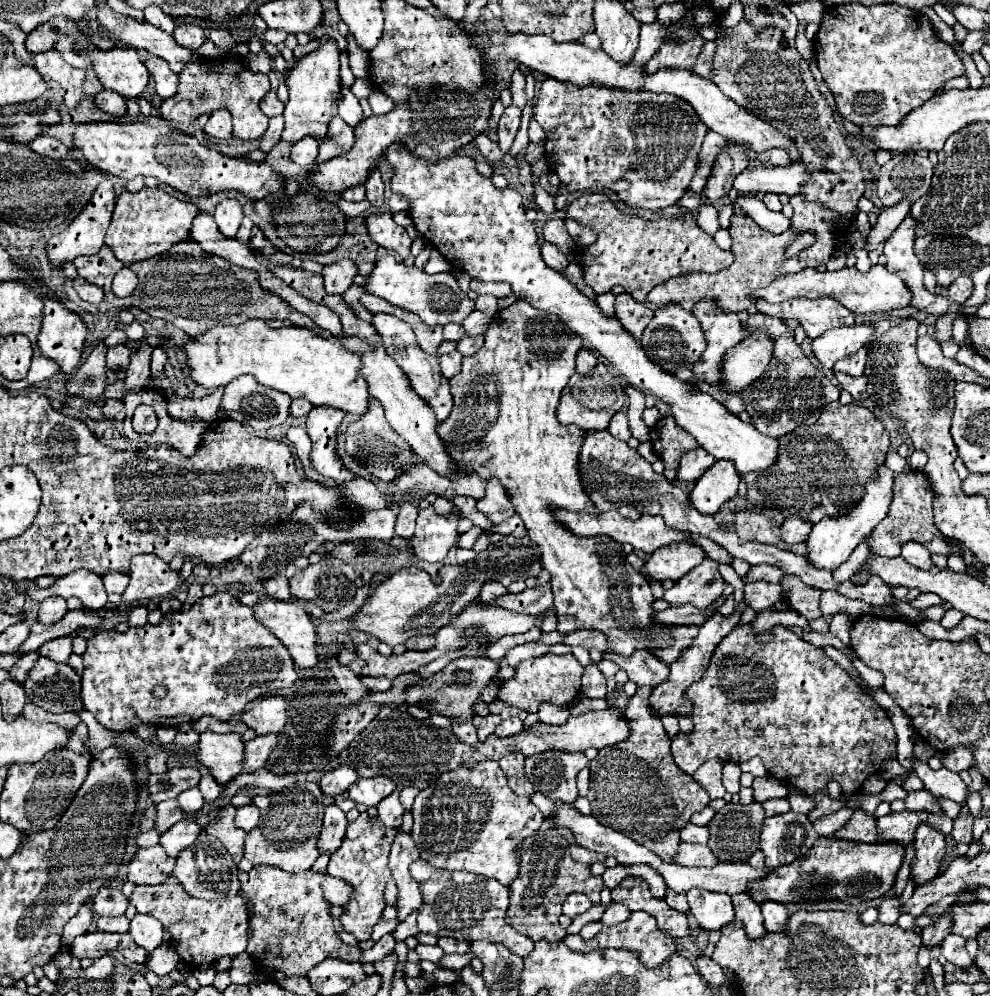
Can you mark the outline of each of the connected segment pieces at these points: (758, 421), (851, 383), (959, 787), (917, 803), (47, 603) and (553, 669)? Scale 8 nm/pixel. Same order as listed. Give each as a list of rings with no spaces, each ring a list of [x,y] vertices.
[[[754,313],[748,317],[744,327],[748,331],[764,329],[774,337],[774,355],[768,369],[742,395],[746,411],[752,415],[754,427],[760,433],[770,437],[786,435],[804,423],[814,423],[820,417],[824,405],[838,401],[840,389],[832,385],[832,381],[816,365],[812,365],[810,357],[796,343],[794,331],[784,323],[784,319],[764,313]]]
[[[836,373],[836,379],[842,389],[846,389],[856,401],[866,399],[866,379],[864,377],[852,377],[846,373]]]
[[[914,761],[914,771],[916,775],[924,781],[924,787],[934,795],[934,797],[948,797],[956,803],[962,803],[966,799],[966,783],[960,779],[958,773],[952,773],[948,769],[938,769],[932,771],[928,763]]]
[[[918,789],[918,791],[910,791],[904,799],[906,803],[906,809],[910,811],[918,811],[920,807],[924,807],[926,811],[932,811],[932,813],[938,813],[942,811],[942,807],[938,805],[938,801],[926,791],[926,789]]]
[[[58,595],[46,597],[46,599],[40,603],[38,621],[44,623],[44,625],[52,625],[52,623],[60,621],[60,619],[66,615],[66,611],[68,611],[68,607],[66,607],[66,599],[64,599],[64,597],[58,597]]]
[[[572,653],[566,655],[542,655],[538,659],[528,659],[524,663],[520,663],[516,667],[516,673],[510,681],[506,681],[500,691],[498,691],[498,699],[508,703],[510,707],[518,707],[526,713],[534,713],[538,711],[538,705],[542,701],[548,701],[552,705],[568,707],[574,697],[580,693],[580,675],[582,675],[584,667],[576,661],[576,657]]]

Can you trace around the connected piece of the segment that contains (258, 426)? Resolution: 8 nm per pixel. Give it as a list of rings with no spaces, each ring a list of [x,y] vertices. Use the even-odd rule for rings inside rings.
[[[242,375],[242,377],[238,377],[238,379],[234,379],[232,383],[226,385],[220,407],[228,413],[230,419],[240,421],[254,431],[268,431],[272,427],[280,427],[280,425],[286,423],[290,401],[292,401],[290,395],[284,395],[276,389],[260,385],[252,375]]]

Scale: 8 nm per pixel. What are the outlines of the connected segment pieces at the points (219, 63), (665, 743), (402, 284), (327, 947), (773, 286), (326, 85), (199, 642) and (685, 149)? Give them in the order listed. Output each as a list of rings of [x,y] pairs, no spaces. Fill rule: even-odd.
[[[238,57],[228,59],[198,59],[184,65],[178,91],[174,97],[162,99],[160,117],[172,123],[192,123],[198,115],[210,113],[216,107],[226,107],[234,121],[234,137],[256,139],[262,137],[268,127],[268,117],[260,111],[260,99],[270,91],[270,79],[264,73],[252,73]]]
[[[638,687],[636,695],[630,697],[630,703],[626,707],[626,715],[632,723],[630,739],[622,741],[612,747],[604,747],[598,751],[598,757],[590,761],[590,791],[588,801],[592,805],[592,815],[602,823],[616,831],[622,831],[624,835],[630,835],[636,843],[648,847],[652,853],[656,853],[664,861],[674,861],[674,855],[678,853],[680,845],[680,827],[690,821],[692,813],[700,811],[704,805],[708,805],[710,797],[706,789],[696,783],[694,779],[660,779],[660,771],[664,767],[672,767],[674,759],[670,755],[670,737],[658,717],[658,713],[650,707],[650,693],[652,687]]]
[[[386,253],[376,259],[372,273],[366,277],[364,289],[372,295],[378,295],[386,301],[390,301],[396,307],[402,307],[410,313],[416,313],[426,325],[444,325],[444,323],[462,323],[468,313],[474,309],[474,301],[458,287],[456,279],[446,273],[428,275],[426,271],[418,267],[408,267],[404,263],[398,263],[394,255]]]
[[[254,865],[248,873],[250,879],[240,887],[240,895],[252,901],[250,937],[246,953],[254,957],[264,971],[282,975],[306,975],[312,967],[328,957],[342,961],[362,963],[362,949],[346,945],[336,931],[330,903],[324,899],[322,883],[326,873],[308,869],[300,875],[270,867]]]
[[[874,265],[868,273],[860,273],[856,267],[844,267],[840,271],[816,271],[812,267],[806,267],[798,273],[778,275],[768,287],[756,289],[756,299],[766,299],[770,303],[780,303],[790,297],[834,297],[840,303],[844,303],[846,309],[854,313],[870,313],[870,311],[894,311],[900,307],[906,307],[910,303],[910,291],[904,285],[904,281],[890,273],[884,265]]]
[[[328,39],[320,43],[318,49],[304,55],[288,73],[286,85],[290,91],[290,99],[284,109],[284,131],[282,139],[296,143],[304,135],[314,135],[324,139],[328,133],[328,123],[336,115],[338,109],[338,95],[340,95],[340,49],[336,39]]]
[[[216,591],[214,595],[210,597],[202,597],[198,599],[188,611],[178,611],[178,613],[170,613],[170,615],[164,615],[162,623],[158,625],[150,625],[146,623],[144,627],[130,627],[126,633],[118,633],[114,629],[110,631],[100,631],[100,633],[94,633],[90,639],[88,639],[88,649],[86,653],[82,655],[84,657],[84,673],[82,673],[82,681],[84,681],[84,709],[88,709],[106,729],[110,731],[132,731],[136,729],[138,725],[146,723],[146,725],[156,725],[156,727],[178,727],[182,723],[194,723],[198,721],[200,717],[204,715],[212,715],[220,721],[230,721],[232,717],[236,717],[238,713],[242,713],[242,709],[246,707],[248,701],[256,699],[256,697],[262,697],[266,693],[272,693],[272,691],[278,691],[278,689],[284,689],[284,687],[292,687],[298,679],[298,673],[296,673],[296,667],[294,667],[294,661],[288,653],[288,649],[284,647],[284,643],[272,633],[272,629],[260,625],[256,619],[254,619],[254,609],[248,607],[248,605],[242,605],[238,601],[238,597],[234,597],[232,593],[228,591]],[[156,685],[164,685],[168,689],[166,697],[158,699],[154,695],[154,687]]]
[[[552,77],[542,81],[534,105],[534,119],[546,131],[548,141],[544,147],[548,167],[568,185],[570,193],[610,189],[628,205],[642,209],[664,209],[674,205],[686,193],[698,169],[700,145],[708,133],[708,127],[700,121],[692,105],[684,103],[684,99],[678,99],[676,95],[610,89],[598,87],[596,83],[580,87]]]

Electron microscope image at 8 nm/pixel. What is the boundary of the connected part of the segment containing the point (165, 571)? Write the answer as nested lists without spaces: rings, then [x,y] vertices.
[[[136,555],[130,563],[130,585],[122,593],[122,601],[146,601],[166,597],[182,583],[182,573],[170,569],[156,555]]]

